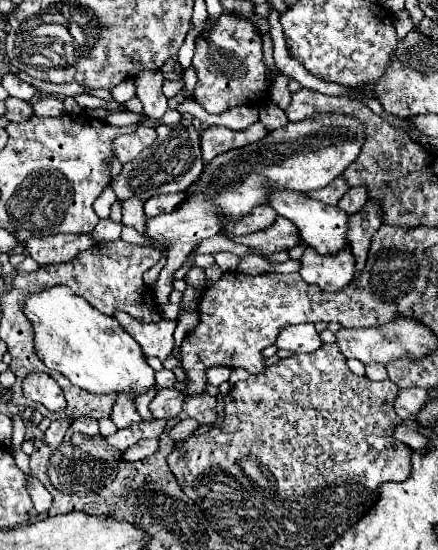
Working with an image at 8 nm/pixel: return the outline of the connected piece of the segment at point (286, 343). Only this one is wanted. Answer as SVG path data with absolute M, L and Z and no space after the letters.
M296 324L296 326L288 326L286 330L280 332L276 346L290 350L294 354L300 354L300 352L306 354L306 352L314 352L316 348L320 348L322 340L320 340L314 324Z

